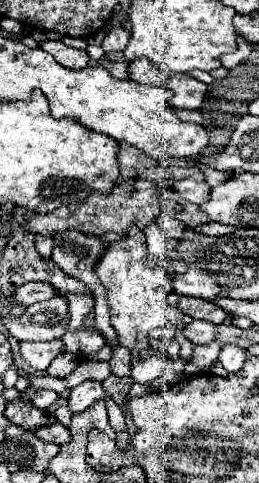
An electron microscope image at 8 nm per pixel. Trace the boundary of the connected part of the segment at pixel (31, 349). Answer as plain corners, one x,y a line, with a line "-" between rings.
21,340
21,342
19,342
19,350
21,350
23,360
25,360
33,370
39,370
39,372
43,372
43,370
51,364
51,360
61,354
59,348
61,348
59,340
49,340
49,342

